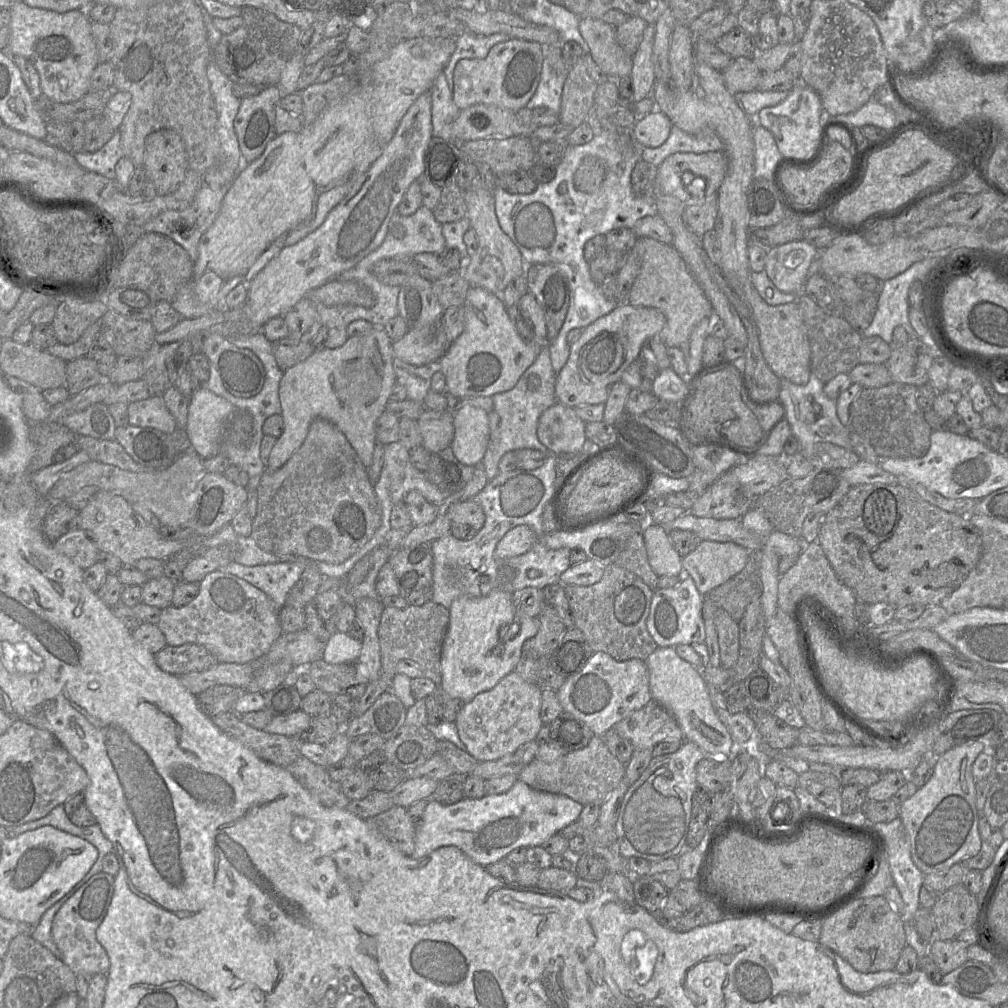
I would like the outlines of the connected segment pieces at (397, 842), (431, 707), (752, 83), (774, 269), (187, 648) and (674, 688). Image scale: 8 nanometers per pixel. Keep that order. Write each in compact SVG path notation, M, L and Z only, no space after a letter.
M393 806L365 821L401 853L411 856L414 852L417 826L412 821L407 808Z
M440 687L429 695L425 701L427 722L430 725L455 722L458 714L466 703L462 699L450 696Z
M745 57L732 59L721 73L727 90L734 96L756 90L763 74L754 58Z
M804 239L769 247L765 271L774 285L784 293L800 293L819 250Z
M195 643L167 645L154 656L161 670L176 676L205 671L218 663L217 658L204 646Z
M658 647L645 660L649 673L649 688L652 701L662 705L675 718L684 739L693 742L709 755L728 755L733 739L718 717L700 669L683 660L674 647Z

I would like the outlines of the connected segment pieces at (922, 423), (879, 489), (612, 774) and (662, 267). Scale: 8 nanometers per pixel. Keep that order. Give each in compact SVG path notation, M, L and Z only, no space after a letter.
M897 382L879 388L863 388L850 406L849 429L866 439L880 457L922 457L929 448L932 429L917 404L917 390L915 385Z
M860 484L852 486L839 503L822 519L817 541L833 567L838 579L848 586L856 595L858 601L868 604L885 602L896 609L909 604L924 606L940 605L941 601L955 591L978 564L982 554L982 537L980 531L972 525L969 517L947 512L922 499L906 484Z
M594 735L585 747L567 752L556 761L547 763L533 759L524 766L518 779L535 790L563 794L582 805L601 805L618 786L625 773L626 765L609 751L602 736Z
M638 238L634 252L639 256L641 267L628 302L633 306L659 309L666 317L666 324L660 333L663 342L667 347L680 348L702 319L714 317L712 305L673 245L652 238Z

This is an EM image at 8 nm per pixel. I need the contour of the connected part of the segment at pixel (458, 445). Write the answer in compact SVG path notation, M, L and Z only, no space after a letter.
M467 405L454 412L453 423L454 438L450 446L455 457L465 465L477 465L490 442L488 412Z

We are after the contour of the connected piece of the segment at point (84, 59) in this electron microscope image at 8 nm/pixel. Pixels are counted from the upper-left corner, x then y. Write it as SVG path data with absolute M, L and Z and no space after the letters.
M22 1L9 8L10 36L6 52L12 56L22 56L29 60L37 70L43 94L53 102L71 103L81 99L90 91L90 78L99 64L96 43L92 36L92 22L85 10L70 10L59 13L30 7Z

